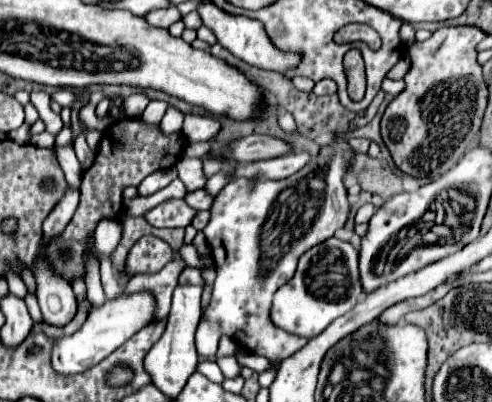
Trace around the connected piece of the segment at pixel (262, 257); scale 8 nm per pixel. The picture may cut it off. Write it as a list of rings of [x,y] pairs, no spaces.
[[[334,137],[332,143],[320,147],[320,153],[316,159],[312,159],[298,173],[294,173],[282,181],[264,181],[264,179],[248,181],[244,177],[238,177],[238,179],[232,179],[218,193],[218,197],[214,199],[214,203],[210,207],[210,221],[202,229],[210,243],[218,277],[212,287],[210,303],[204,309],[204,315],[196,329],[198,355],[214,357],[222,335],[232,337],[234,341],[238,341],[238,345],[242,345],[250,353],[264,355],[266,359],[286,359],[308,343],[308,339],[296,337],[296,335],[276,327],[270,321],[270,315],[268,315],[270,301],[272,301],[274,291],[278,287],[282,287],[284,283],[288,283],[288,279],[292,279],[292,275],[296,271],[298,257],[304,251],[308,251],[308,247],[322,243],[324,239],[332,237],[336,229],[344,227],[344,223],[348,219],[348,211],[350,211],[344,175],[352,167],[352,157],[354,157],[354,149],[344,139]]]

